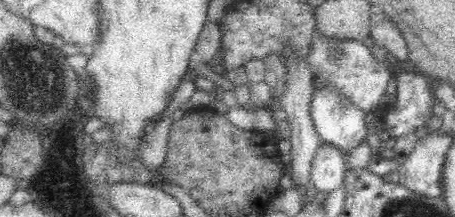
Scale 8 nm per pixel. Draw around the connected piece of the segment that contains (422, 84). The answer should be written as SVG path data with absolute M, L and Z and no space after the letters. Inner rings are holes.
M407 72L396 76L395 102L388 106L388 112L382 116L390 137L420 133L432 115L431 107L435 98L431 98L429 82L425 76Z

